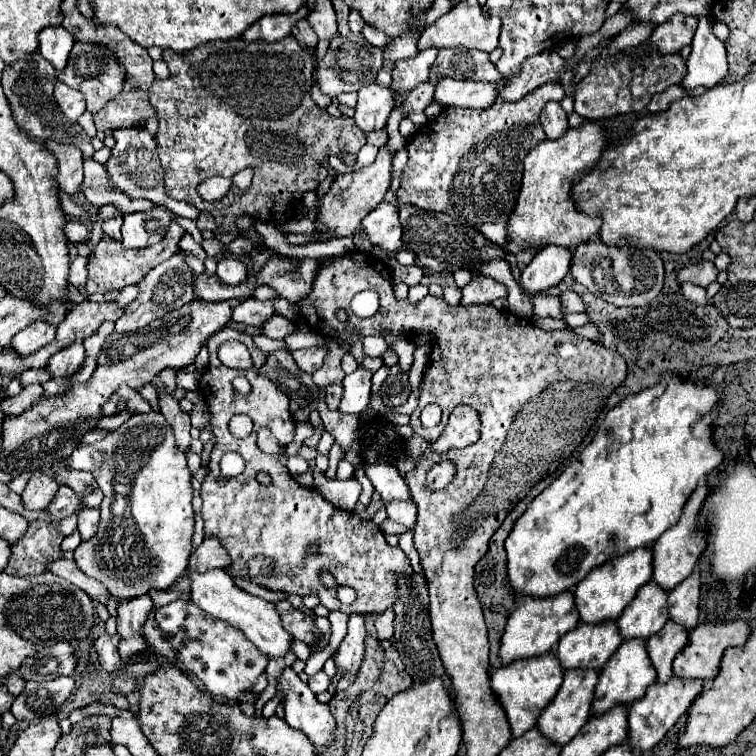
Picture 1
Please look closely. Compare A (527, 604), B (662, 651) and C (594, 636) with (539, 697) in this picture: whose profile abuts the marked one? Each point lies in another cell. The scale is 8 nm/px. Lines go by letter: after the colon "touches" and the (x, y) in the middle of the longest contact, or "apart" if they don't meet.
A: touches (528, 657)
B: apart
C: touches (558, 660)

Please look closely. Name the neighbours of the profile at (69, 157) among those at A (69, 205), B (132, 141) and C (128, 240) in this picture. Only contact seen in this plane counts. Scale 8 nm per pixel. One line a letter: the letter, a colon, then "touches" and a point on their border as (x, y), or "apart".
A: touches (64, 192)
B: apart
C: apart

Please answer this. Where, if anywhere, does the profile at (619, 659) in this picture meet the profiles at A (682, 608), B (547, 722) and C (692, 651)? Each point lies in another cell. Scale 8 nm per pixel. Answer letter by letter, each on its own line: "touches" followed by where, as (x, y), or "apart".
A: apart
B: touches (594, 691)
C: apart

